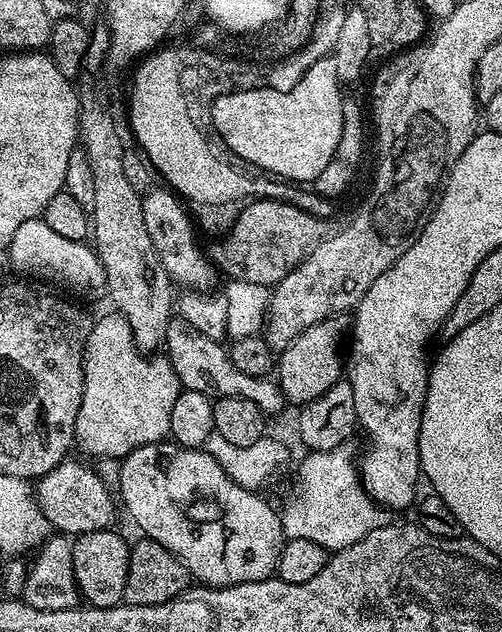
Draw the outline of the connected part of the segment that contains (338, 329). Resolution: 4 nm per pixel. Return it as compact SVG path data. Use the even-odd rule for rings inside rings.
M346 314L330 315L325 321L317 321L317 325L309 325L278 356L277 382L288 404L309 404L317 397L321 397L321 393L328 391L334 383L344 378L345 351L339 346L342 343L344 346L348 327L349 319ZM343 330L345 330L344 335Z

